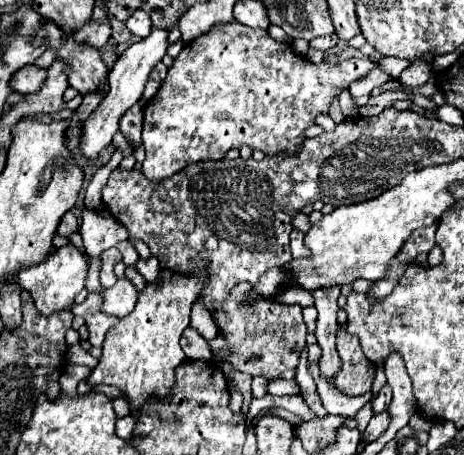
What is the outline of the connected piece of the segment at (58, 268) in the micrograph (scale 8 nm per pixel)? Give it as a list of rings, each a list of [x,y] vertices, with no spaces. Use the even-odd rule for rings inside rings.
[[[69,243],[69,245],[63,245],[61,249],[53,251],[45,261],[31,265],[27,269],[21,269],[17,273],[17,283],[31,293],[37,309],[43,315],[51,315],[55,311],[63,311],[73,305],[73,299],[77,297],[77,293],[83,291],[85,277],[87,277],[85,253]]]

